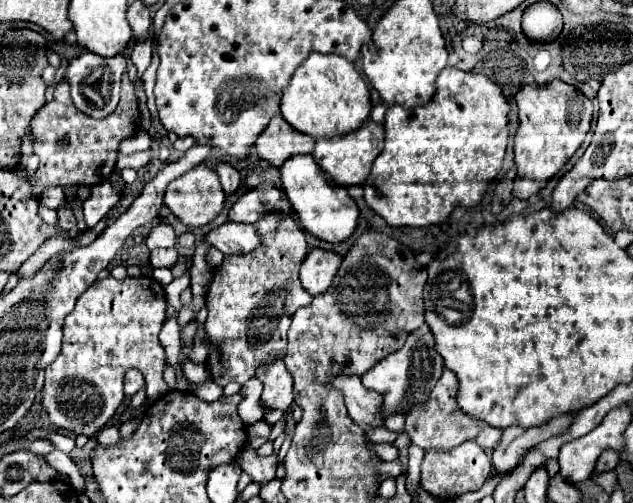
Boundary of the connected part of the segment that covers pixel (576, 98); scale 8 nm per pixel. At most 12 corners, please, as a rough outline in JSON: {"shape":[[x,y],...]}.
{"shape":[[554,79],[516,93],[514,197],[528,201],[578,151],[592,103]]}

